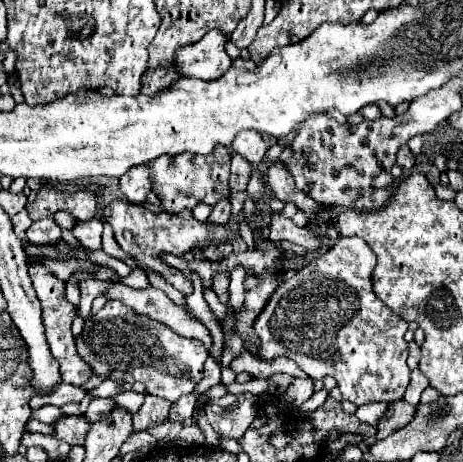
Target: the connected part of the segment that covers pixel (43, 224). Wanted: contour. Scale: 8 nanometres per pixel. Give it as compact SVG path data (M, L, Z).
M53 218L33 222L25 234L31 244L53 244L53 242L61 240L61 228L57 226L57 222Z

